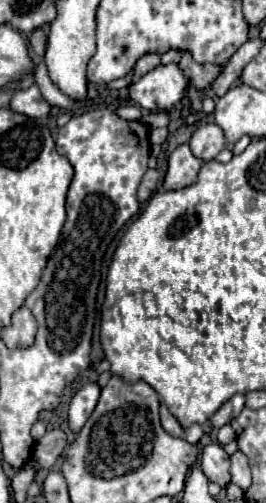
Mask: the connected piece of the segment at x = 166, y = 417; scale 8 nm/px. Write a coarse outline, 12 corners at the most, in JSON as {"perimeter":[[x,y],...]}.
{"perimeter":[[160,403],[162,427],[174,435],[184,437],[178,419]]}

